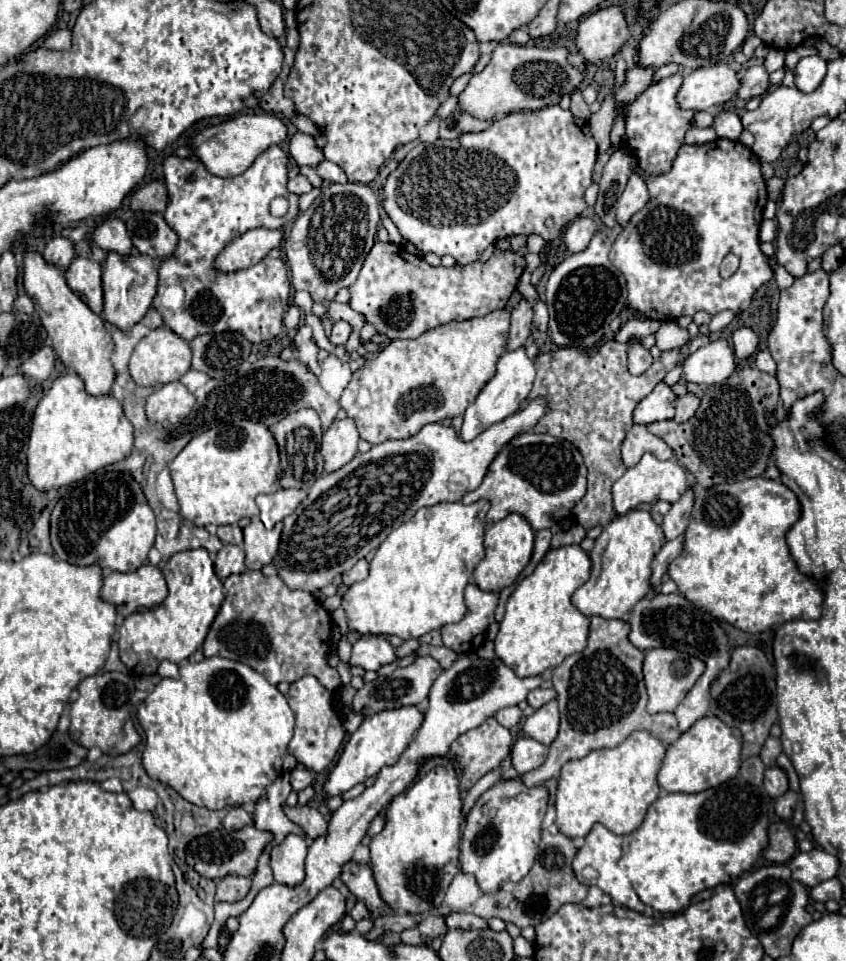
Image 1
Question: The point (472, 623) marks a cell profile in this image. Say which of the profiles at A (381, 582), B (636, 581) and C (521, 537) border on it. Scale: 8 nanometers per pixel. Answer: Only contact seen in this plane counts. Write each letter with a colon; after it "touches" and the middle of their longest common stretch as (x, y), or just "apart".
A: touches (464, 612)
B: apart
C: touches (483, 589)

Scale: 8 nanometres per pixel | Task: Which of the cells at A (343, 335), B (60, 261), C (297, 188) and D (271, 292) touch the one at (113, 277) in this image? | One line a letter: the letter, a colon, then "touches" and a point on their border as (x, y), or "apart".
A: apart
B: apart
C: apart
D: touches (157, 286)

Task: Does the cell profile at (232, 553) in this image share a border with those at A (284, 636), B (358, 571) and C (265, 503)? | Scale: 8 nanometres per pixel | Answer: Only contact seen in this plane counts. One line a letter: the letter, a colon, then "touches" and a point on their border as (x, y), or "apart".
A: touches (235, 574)
B: apart
C: apart

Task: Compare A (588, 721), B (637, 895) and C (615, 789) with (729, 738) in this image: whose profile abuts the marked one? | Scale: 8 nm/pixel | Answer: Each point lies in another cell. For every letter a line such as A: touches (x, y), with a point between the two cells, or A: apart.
A: touches (674, 741)
B: touches (700, 791)
C: touches (659, 769)

